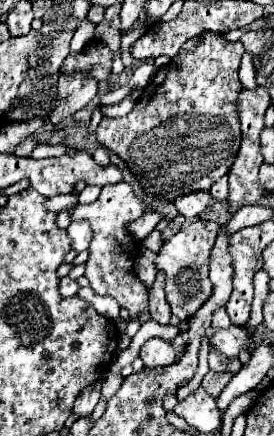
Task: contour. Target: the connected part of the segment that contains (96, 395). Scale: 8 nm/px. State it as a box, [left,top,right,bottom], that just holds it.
[72,383,101,417]

